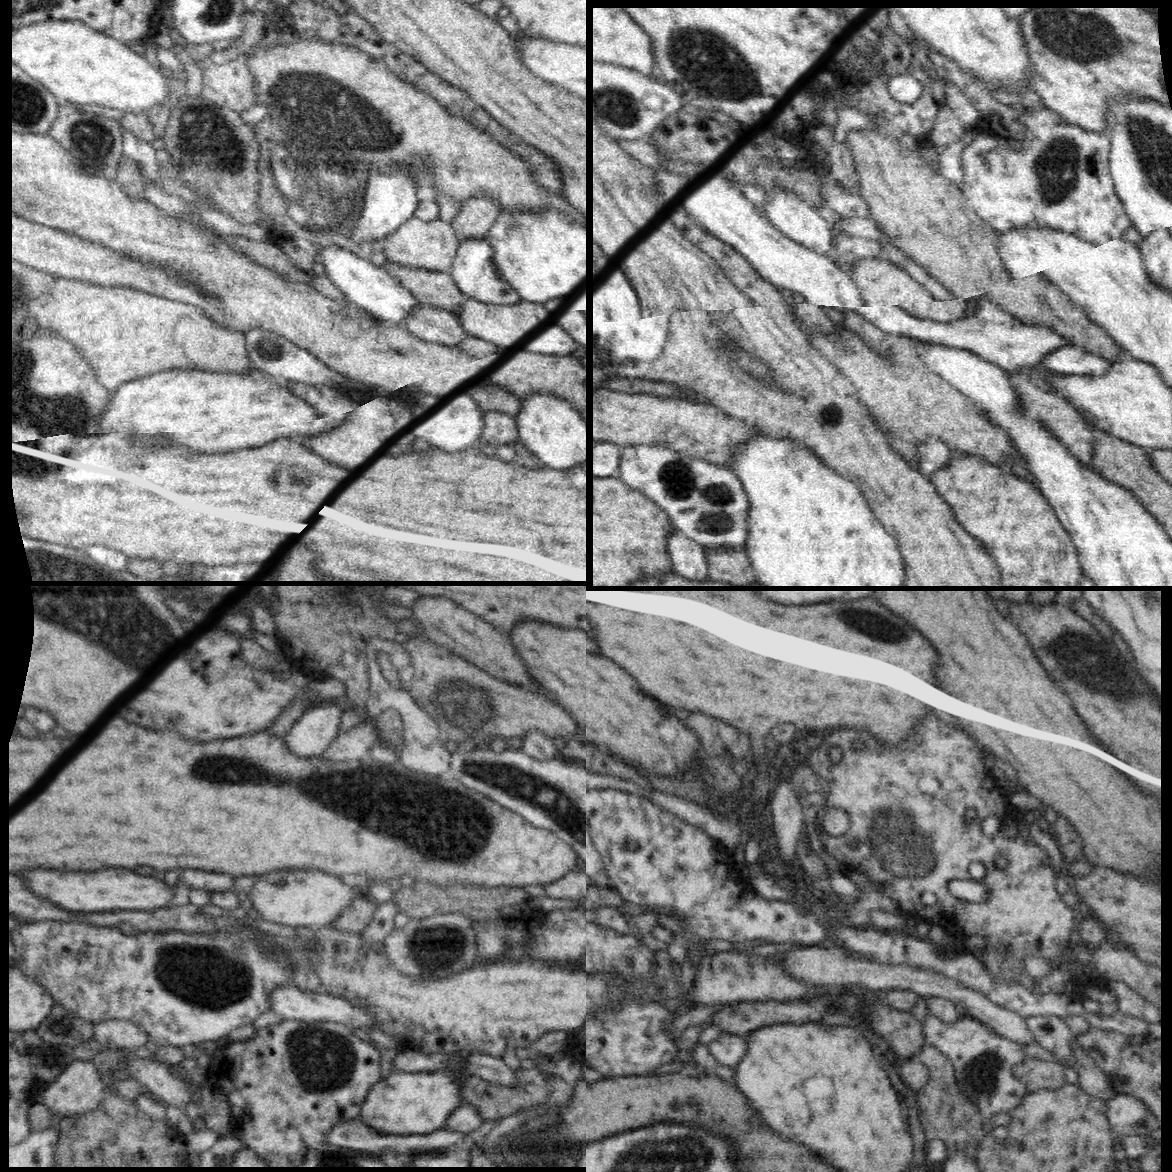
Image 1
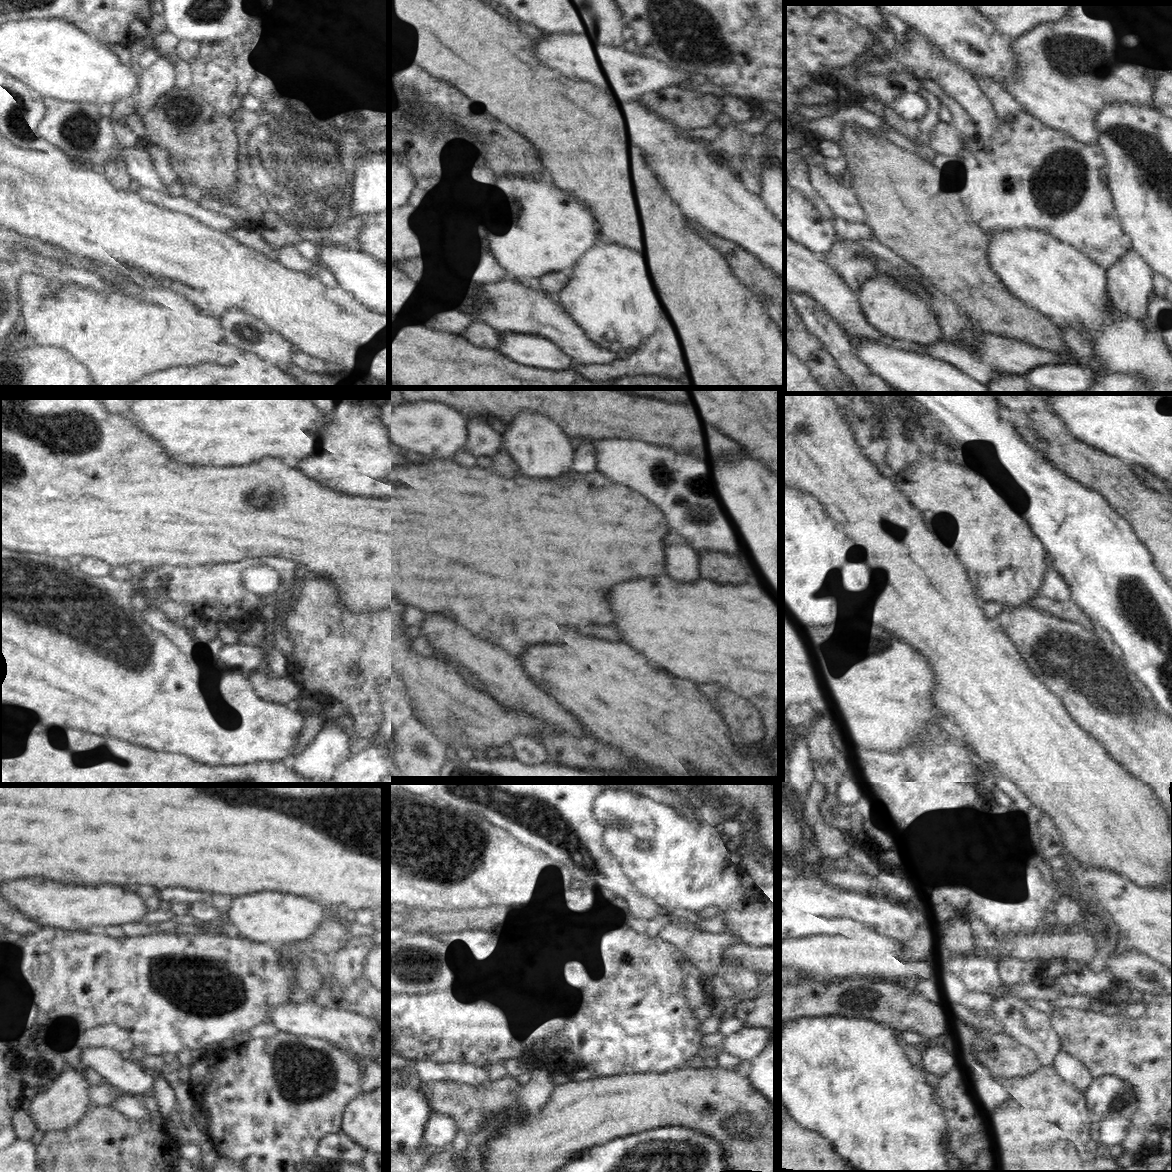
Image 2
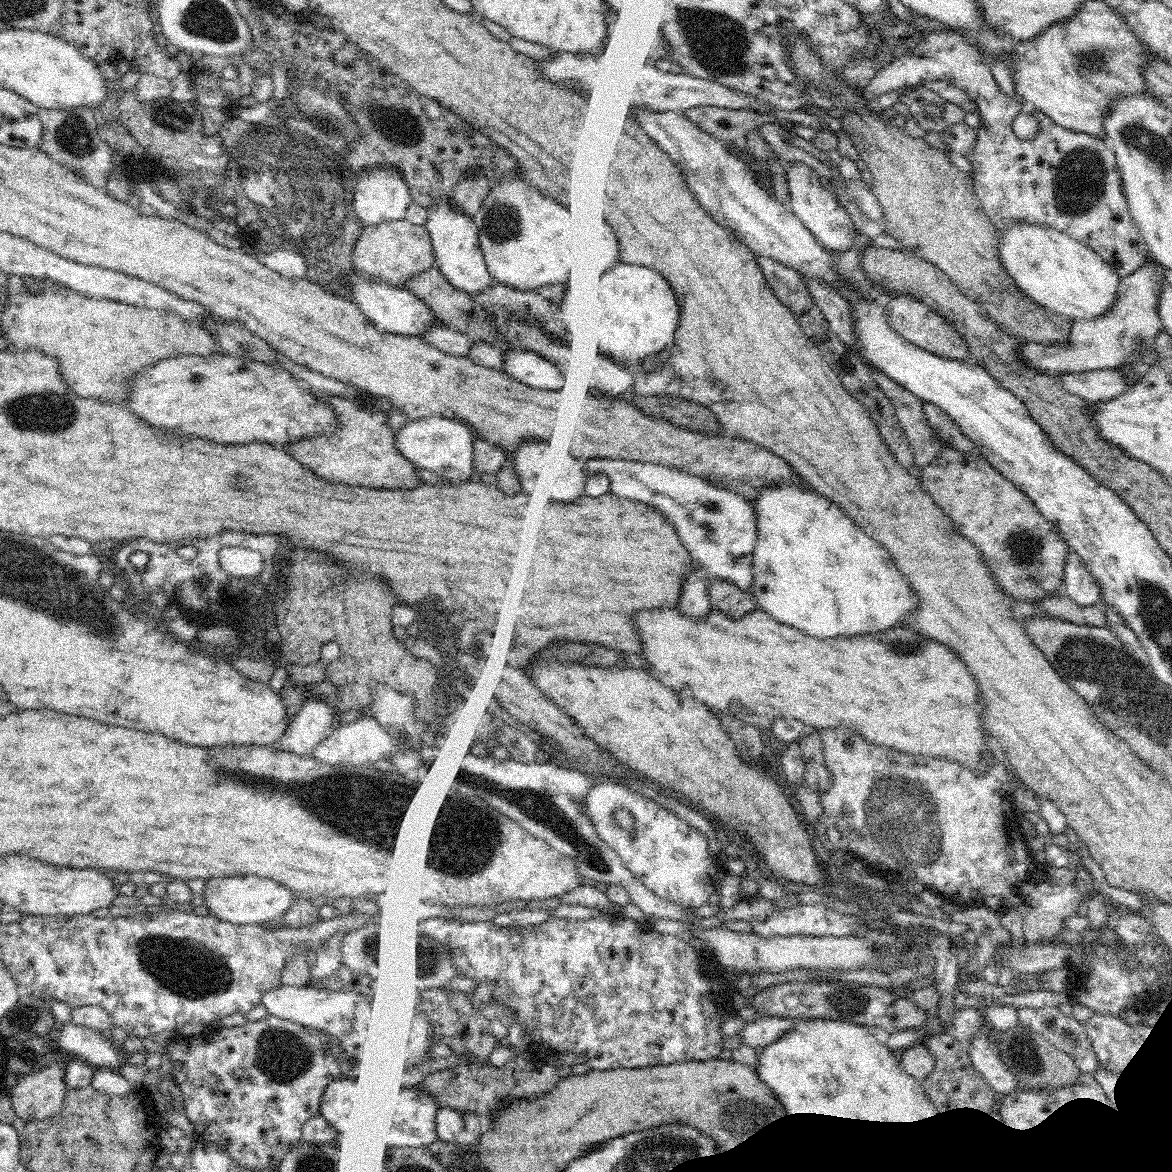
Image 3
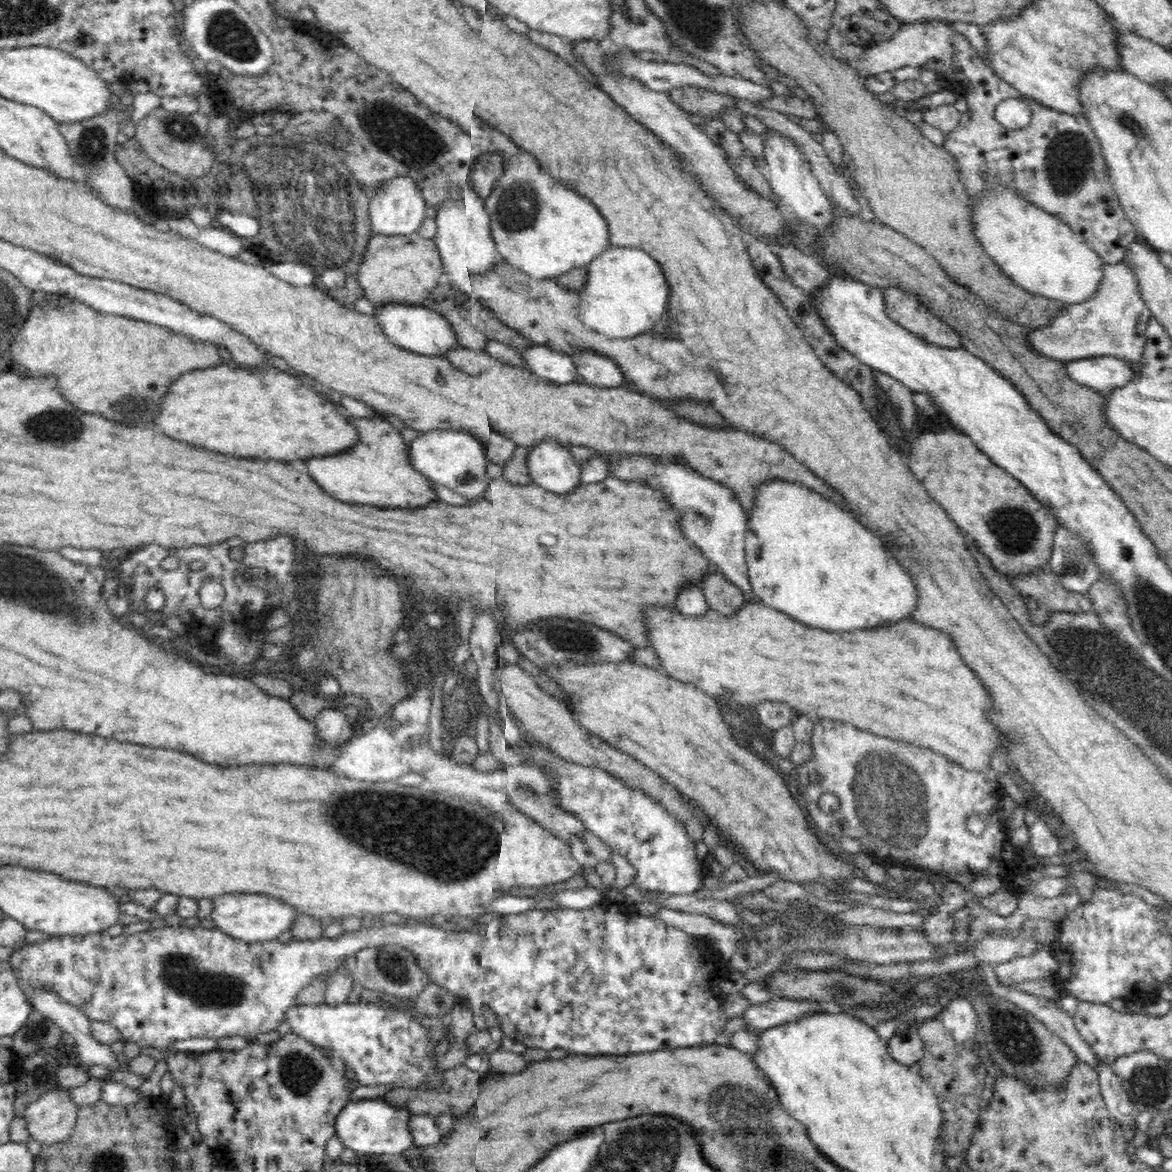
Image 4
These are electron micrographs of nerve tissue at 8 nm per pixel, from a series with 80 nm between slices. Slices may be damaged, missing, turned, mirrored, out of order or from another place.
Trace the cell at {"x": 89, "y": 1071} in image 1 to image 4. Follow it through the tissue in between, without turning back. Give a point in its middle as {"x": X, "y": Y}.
{"x": 50, "y": 1119}

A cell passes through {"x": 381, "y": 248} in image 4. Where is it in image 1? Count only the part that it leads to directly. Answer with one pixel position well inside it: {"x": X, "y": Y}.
{"x": 432, "y": 245}

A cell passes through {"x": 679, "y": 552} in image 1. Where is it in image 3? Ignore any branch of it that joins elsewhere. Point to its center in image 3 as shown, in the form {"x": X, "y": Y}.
{"x": 694, "y": 601}

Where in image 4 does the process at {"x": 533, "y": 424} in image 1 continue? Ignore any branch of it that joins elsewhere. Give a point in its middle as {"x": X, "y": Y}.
{"x": 550, "y": 465}

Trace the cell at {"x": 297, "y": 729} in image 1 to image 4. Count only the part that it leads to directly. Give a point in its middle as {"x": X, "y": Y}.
{"x": 333, "y": 729}

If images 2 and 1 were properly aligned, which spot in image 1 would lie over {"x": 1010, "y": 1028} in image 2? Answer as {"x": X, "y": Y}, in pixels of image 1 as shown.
{"x": 1036, "y": 1043}

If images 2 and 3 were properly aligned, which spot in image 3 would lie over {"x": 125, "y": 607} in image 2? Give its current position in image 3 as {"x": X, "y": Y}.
{"x": 101, "y": 587}

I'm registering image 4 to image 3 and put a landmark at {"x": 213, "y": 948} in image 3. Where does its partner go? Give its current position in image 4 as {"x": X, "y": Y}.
{"x": 229, "y": 964}

